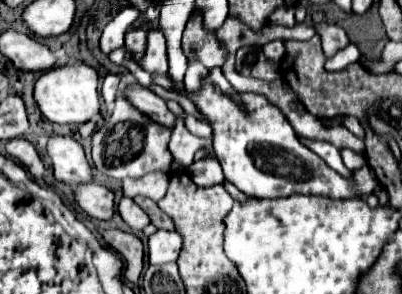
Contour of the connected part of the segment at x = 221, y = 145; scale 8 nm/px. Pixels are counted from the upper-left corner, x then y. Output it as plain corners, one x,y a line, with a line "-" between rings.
165,72
165,76
151,74
151,78
157,86
189,98
197,112
203,114
205,122
213,128
213,148
223,166
225,178
249,196
279,198
291,194
317,194
327,198
351,198
355,194
369,196
377,186
377,176
373,176
369,166
355,170
351,180
345,180
331,170
315,152
299,142
285,116
263,96
241,92
241,102
237,102
223,94
221,88
209,78
203,78
199,90
195,92
189,92
185,86
177,90
177,84
169,78
169,72

